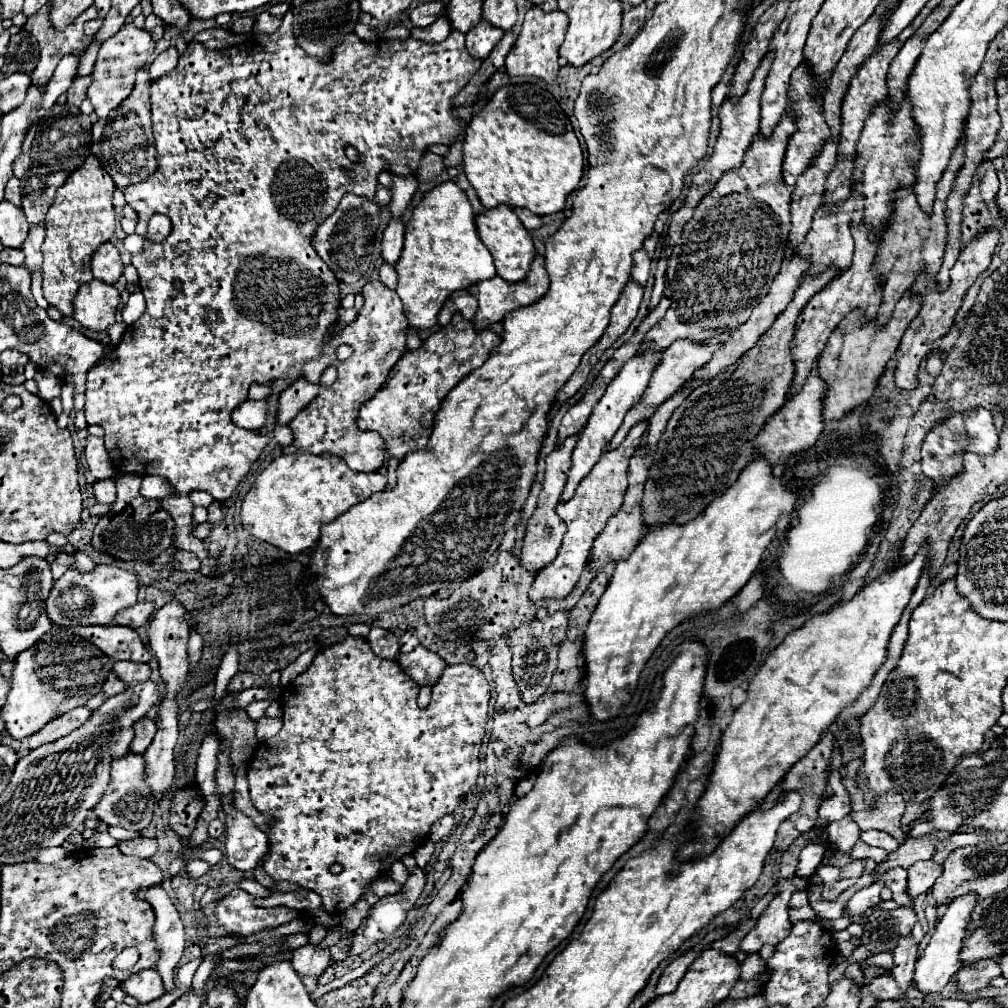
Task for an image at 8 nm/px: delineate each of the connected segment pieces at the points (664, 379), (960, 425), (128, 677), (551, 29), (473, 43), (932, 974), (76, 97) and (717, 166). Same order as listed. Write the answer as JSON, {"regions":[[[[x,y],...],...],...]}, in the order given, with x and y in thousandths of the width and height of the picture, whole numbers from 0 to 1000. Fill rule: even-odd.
{"regions":[[[[680,336],[670,338],[664,346],[660,346],[660,350],[656,350],[656,358],[654,358],[654,362],[650,364],[650,368],[648,368],[648,372],[646,372],[646,376],[644,376],[644,382],[642,382],[642,386],[640,386],[636,398],[634,398],[634,400],[632,400],[632,402],[620,412],[620,418],[618,418],[614,430],[612,430],[610,436],[602,441],[600,447],[608,447],[608,445],[612,445],[612,443],[618,439],[618,436],[622,434],[622,430],[624,430],[626,424],[630,424],[630,422],[636,420],[636,418],[642,418],[642,416],[650,410],[652,402],[656,402],[658,398],[662,398],[662,396],[664,396],[664,394],[666,394],[666,392],[668,392],[668,390],[670,390],[670,388],[682,378],[684,370],[688,370],[688,366],[691,366],[691,362],[699,362],[699,360],[703,358],[703,354],[707,352],[707,346],[711,346],[711,342],[686,340],[686,338],[680,338]]],[[[969,404],[967,408],[955,408],[945,410],[943,414],[930,420],[916,438],[914,443],[914,463],[916,471],[926,475],[930,485],[938,483],[945,473],[949,473],[955,467],[955,449],[969,449],[969,451],[985,451],[991,443],[989,426],[985,422],[985,412],[979,406]]],[[[116,656],[112,660],[112,668],[124,676],[124,678],[134,678],[134,676],[146,676],[150,672],[150,662],[146,658],[132,658],[132,656]]],[[[527,7],[521,13],[521,21],[513,39],[513,45],[505,51],[503,61],[501,61],[501,68],[505,74],[513,76],[513,74],[531,74],[537,76],[543,82],[549,82],[553,78],[555,72],[555,47],[561,39],[561,31],[564,25],[564,17],[559,11],[547,11],[541,13],[537,7]]],[[[477,21],[473,27],[469,27],[463,33],[463,51],[471,59],[483,59],[487,49],[493,45],[493,41],[499,37],[499,31],[489,27],[485,21]]],[[[959,886],[955,890],[949,890],[945,896],[941,896],[939,906],[930,916],[928,928],[924,930],[920,941],[910,951],[910,957],[908,957],[910,959],[908,961],[908,975],[912,977],[912,981],[916,985],[926,987],[926,985],[934,983],[945,971],[945,967],[955,959],[953,951],[951,951],[951,945],[955,941],[955,930],[959,926],[959,920],[961,920],[961,914],[963,914],[963,906],[965,906],[965,902],[969,898],[969,892],[971,892],[969,886]]],[[[89,74],[76,76],[68,87],[68,90],[66,90],[66,102],[79,106],[82,99],[85,98],[86,88],[90,81],[91,77]]],[[[759,55],[759,59],[755,61],[751,72],[747,74],[747,78],[743,80],[741,84],[741,90],[739,94],[733,98],[733,102],[727,102],[725,98],[719,98],[719,102],[715,104],[713,108],[713,118],[715,118],[715,132],[713,132],[713,138],[709,142],[709,150],[707,154],[699,160],[697,168],[693,172],[688,174],[688,180],[686,180],[686,186],[682,189],[682,197],[680,197],[680,203],[668,213],[670,221],[672,221],[672,231],[676,229],[678,221],[686,215],[686,209],[689,207],[689,203],[709,186],[709,182],[715,178],[717,172],[725,170],[725,168],[731,168],[735,166],[737,162],[737,156],[739,156],[739,150],[743,148],[747,136],[751,134],[751,124],[753,124],[753,98],[755,98],[755,88],[757,88],[757,82],[759,82],[759,72],[763,70],[763,64],[767,63],[767,57]]]]}

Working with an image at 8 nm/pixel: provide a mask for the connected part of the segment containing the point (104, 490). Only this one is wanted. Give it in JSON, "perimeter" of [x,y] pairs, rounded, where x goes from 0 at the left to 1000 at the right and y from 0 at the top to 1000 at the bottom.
{"perimeter":[[[102,475],[102,477],[94,477],[92,479],[92,491],[98,499],[104,499],[104,501],[112,501],[114,499],[114,477],[112,475]]]}

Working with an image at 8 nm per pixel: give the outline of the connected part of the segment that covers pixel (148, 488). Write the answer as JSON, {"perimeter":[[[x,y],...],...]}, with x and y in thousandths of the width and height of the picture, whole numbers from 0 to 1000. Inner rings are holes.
{"perimeter":[[[142,473],[138,487],[144,495],[160,495],[164,489],[168,489],[168,479],[160,477],[158,473]]]}

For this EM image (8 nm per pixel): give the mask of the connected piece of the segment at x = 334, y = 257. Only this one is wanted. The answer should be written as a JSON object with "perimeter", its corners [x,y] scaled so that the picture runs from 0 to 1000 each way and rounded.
{"perimeter":[[[346,191],[338,197],[334,209],[328,215],[324,215],[309,235],[314,253],[324,261],[324,265],[332,271],[332,275],[338,281],[354,281],[364,271],[370,255],[372,229],[378,219],[376,211],[376,203]]]}

